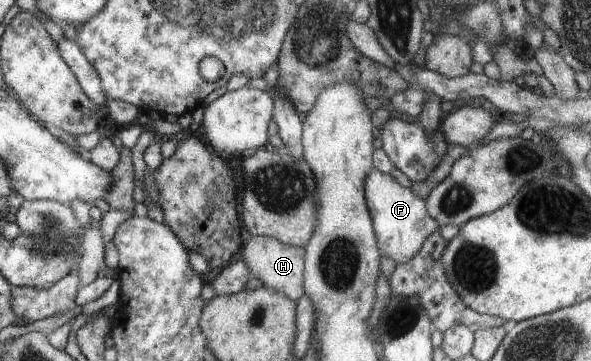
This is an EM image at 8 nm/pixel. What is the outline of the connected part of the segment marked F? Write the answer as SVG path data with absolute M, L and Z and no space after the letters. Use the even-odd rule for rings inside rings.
M374 168L367 175L364 184L364 197L373 221L380 256L391 258L396 266L409 262L411 257L419 252L427 238L440 228L440 224L429 214L426 200L413 193L409 187L403 187L397 183L389 173L382 173Z

